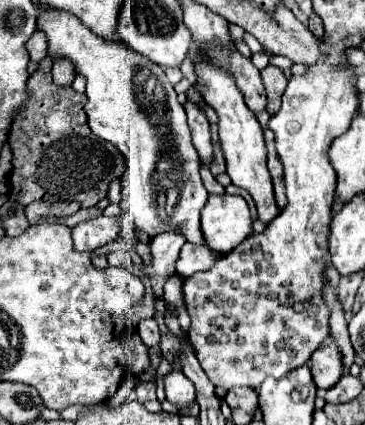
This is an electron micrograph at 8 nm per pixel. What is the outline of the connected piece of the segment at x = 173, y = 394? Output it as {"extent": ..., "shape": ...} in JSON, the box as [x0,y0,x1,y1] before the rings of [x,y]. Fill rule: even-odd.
{"extent":[162,369,196,409],"shape":[[[172,369],[170,373],[166,373],[162,381],[164,381],[164,387],[166,387],[166,401],[176,405],[178,409],[188,407],[196,399],[192,381],[188,381],[184,377],[184,373],[180,373],[178,369]]]}

